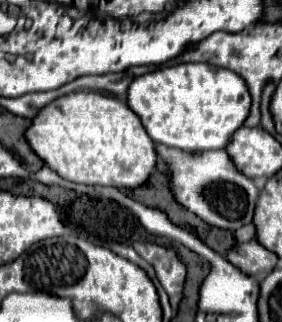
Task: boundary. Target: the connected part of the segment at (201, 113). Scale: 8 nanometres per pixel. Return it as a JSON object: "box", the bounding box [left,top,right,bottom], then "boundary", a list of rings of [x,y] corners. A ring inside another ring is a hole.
{"box":[128,64,252,152],"boundary":[[[174,64],[138,76],[128,88],[128,106],[140,116],[156,144],[184,152],[224,150],[232,134],[244,126],[252,98],[246,82],[232,70],[212,64]]]}

